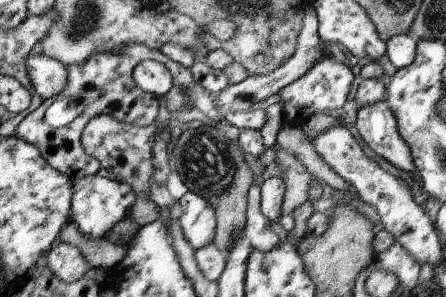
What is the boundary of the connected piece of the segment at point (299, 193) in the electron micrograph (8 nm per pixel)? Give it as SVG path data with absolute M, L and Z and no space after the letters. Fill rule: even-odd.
M277 148L268 158L276 161L285 180L285 198L282 201L281 214L290 215L309 200L309 182L312 180L308 169L298 157L282 148Z

